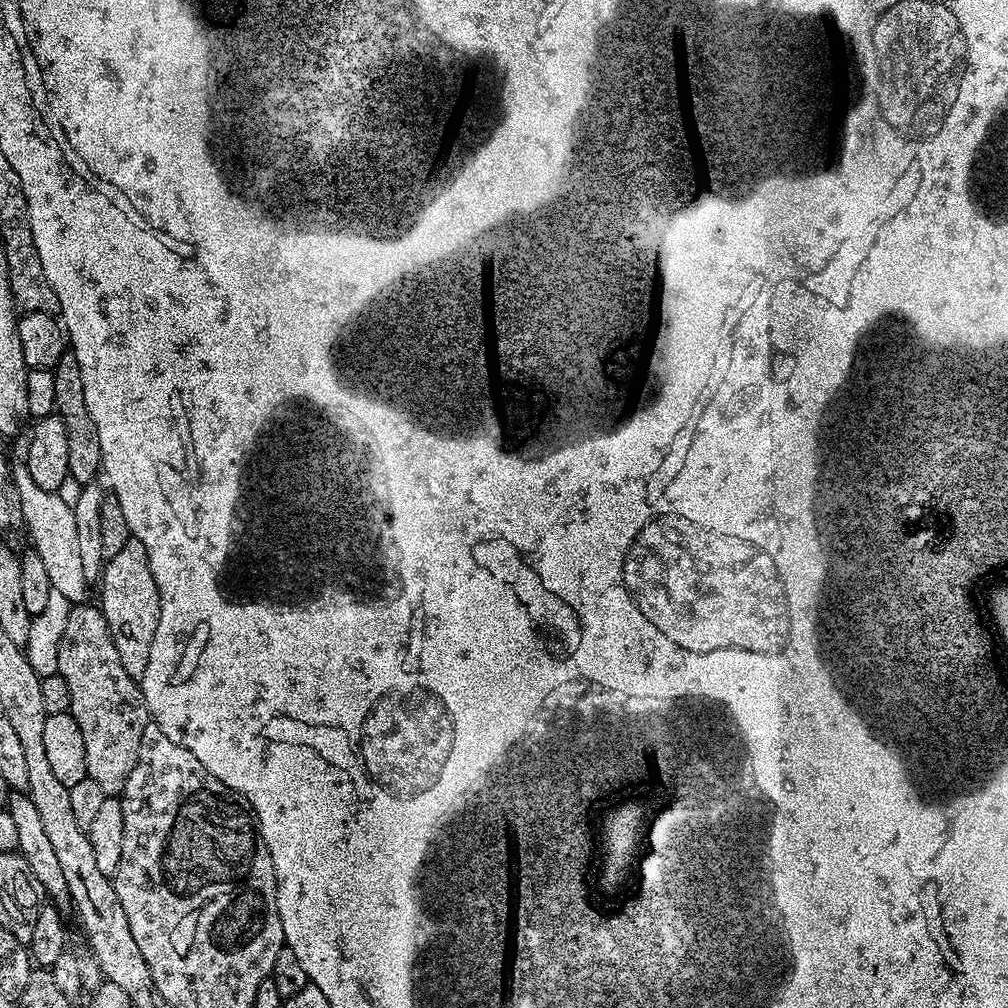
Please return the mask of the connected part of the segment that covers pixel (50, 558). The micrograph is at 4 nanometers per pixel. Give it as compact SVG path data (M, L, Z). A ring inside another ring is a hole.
M23 462L13 463L10 468L10 475L14 496L18 501L19 519L20 516L24 519L24 528L28 531L29 542L32 543L31 551L38 558L42 558L42 566L46 566L46 578L50 578L52 591L62 594L62 598L66 598L69 605L89 603L88 588L90 588L90 581L86 578L86 574L82 574L82 558L79 551L80 547L78 547L78 533L71 503L67 499L64 501L60 492L42 490L42 486L36 485L34 478L30 478L30 470Z

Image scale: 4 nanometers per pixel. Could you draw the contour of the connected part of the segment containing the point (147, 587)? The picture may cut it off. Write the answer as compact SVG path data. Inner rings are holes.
M135 538L128 540L126 546L122 546L118 554L114 554L114 558L106 561L100 573L98 587L98 607L106 618L106 626L110 626L118 658L121 659L126 674L139 678L146 674L146 665L150 662L150 642L154 642L154 630L158 630L160 621L160 595L146 546L142 546L142 542Z

